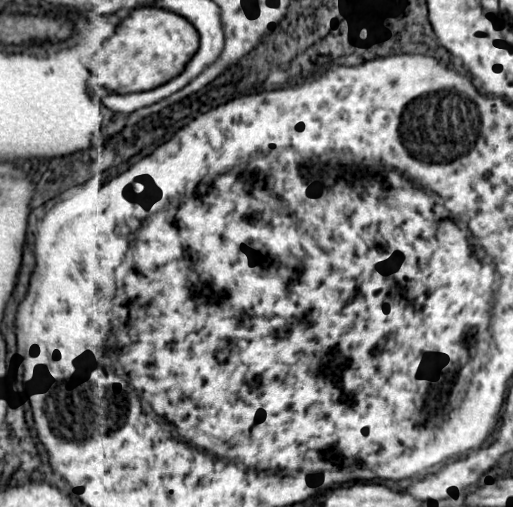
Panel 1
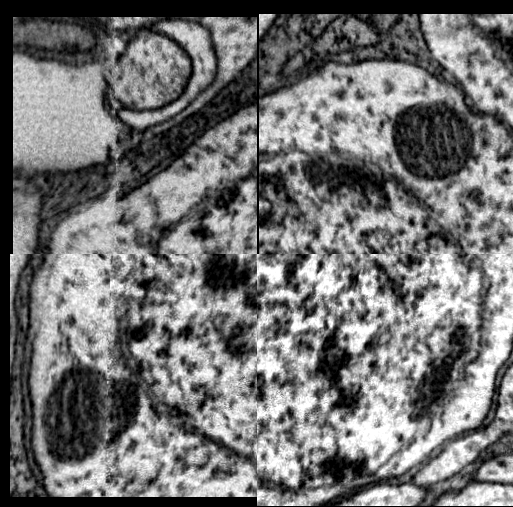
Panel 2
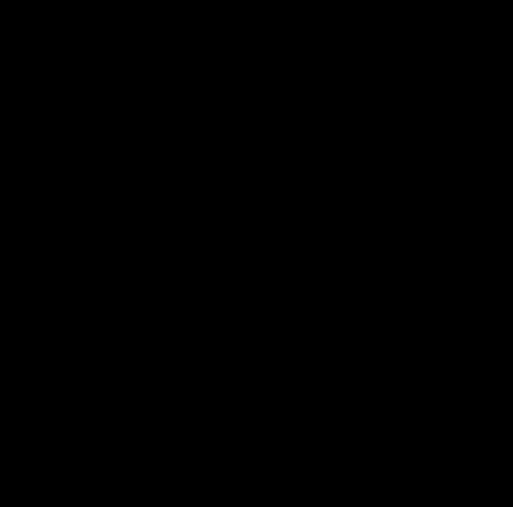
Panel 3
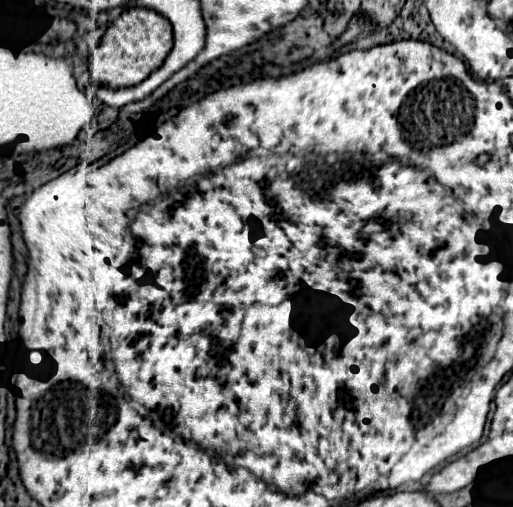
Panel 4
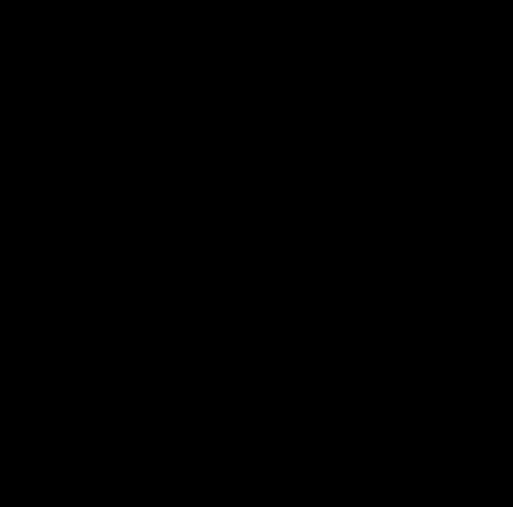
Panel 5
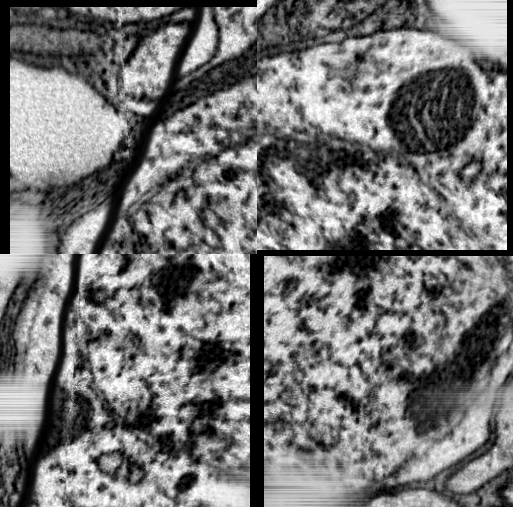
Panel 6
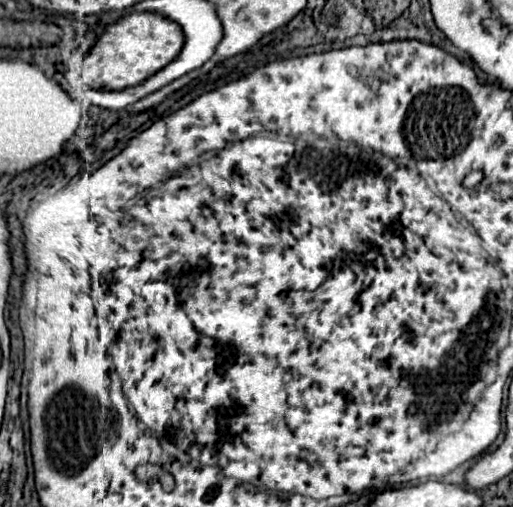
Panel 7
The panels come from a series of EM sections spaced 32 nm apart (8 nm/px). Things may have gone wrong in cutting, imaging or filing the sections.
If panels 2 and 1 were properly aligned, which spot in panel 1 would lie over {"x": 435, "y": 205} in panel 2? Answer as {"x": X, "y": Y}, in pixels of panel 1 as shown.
{"x": 443, "y": 190}

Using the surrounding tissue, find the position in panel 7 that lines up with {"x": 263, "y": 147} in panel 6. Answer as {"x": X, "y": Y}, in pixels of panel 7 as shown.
{"x": 285, "y": 157}

